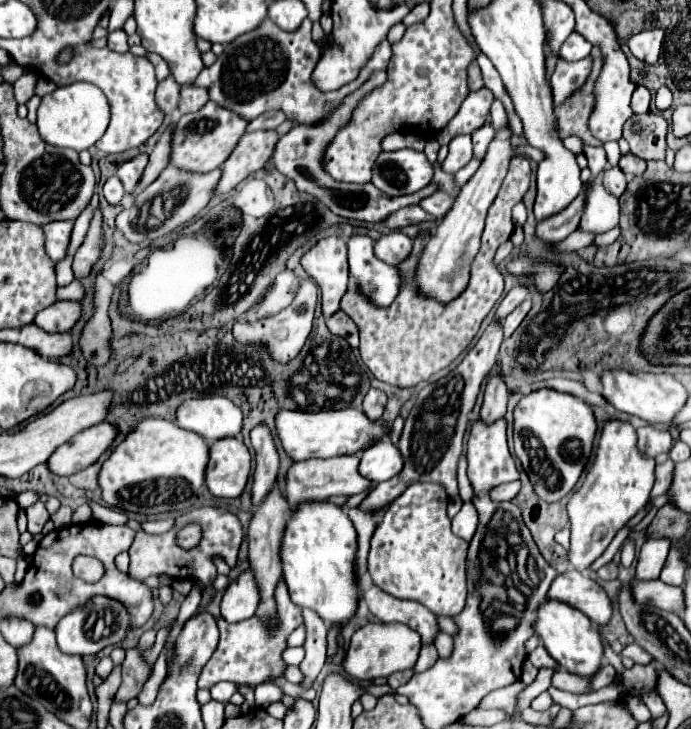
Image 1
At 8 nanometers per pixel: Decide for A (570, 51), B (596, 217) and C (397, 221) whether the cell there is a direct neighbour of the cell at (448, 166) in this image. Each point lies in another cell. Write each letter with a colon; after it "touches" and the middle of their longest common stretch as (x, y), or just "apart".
A: apart
B: apart
C: apart

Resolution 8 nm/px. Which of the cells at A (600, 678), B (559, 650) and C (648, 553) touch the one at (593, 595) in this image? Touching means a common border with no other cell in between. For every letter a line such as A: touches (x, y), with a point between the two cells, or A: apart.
A: apart
B: touches (575, 608)
C: apart

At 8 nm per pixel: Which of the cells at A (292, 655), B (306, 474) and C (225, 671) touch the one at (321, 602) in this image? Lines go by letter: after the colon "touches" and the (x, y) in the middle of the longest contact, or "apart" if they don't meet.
A: apart
B: touches (309, 502)
C: touches (289, 593)

